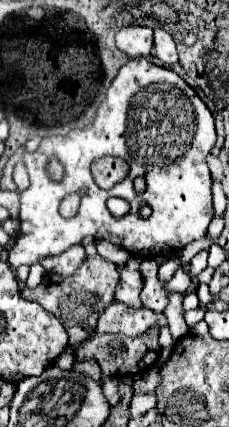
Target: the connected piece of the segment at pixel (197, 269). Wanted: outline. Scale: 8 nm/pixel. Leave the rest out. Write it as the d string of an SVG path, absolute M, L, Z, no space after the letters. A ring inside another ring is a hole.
M200 250L200 252L190 260L190 274L192 274L194 280L196 280L196 276L208 266L208 264L206 264L206 258L208 258L208 252L206 252L206 250Z

